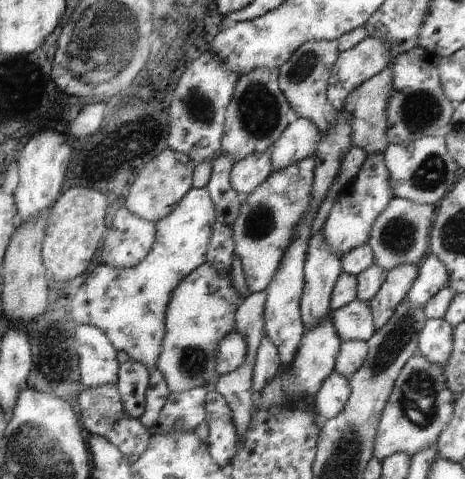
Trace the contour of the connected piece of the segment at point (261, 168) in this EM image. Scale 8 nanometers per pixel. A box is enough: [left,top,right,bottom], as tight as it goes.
[230,152,273,197]

